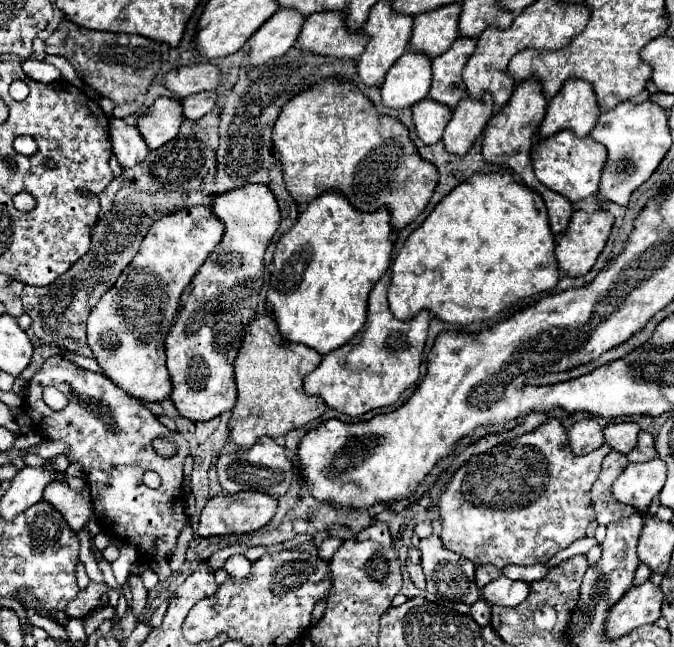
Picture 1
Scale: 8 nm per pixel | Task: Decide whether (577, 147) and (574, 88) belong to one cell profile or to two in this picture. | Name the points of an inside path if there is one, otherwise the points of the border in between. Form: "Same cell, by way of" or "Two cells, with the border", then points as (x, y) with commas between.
Two cells, with the border (538, 136), (541, 139), (548, 138), (548, 136), (553, 136), (562, 130), (572, 130), (580, 138), (590, 135)

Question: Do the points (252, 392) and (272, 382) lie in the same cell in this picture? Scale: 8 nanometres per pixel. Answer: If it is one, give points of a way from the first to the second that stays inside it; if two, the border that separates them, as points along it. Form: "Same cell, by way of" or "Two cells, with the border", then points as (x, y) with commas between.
Same cell, by way of (263, 389)

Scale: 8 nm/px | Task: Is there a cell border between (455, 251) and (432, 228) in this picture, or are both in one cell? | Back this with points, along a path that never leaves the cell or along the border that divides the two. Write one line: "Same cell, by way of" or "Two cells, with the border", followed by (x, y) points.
Same cell, by way of (437, 235)

